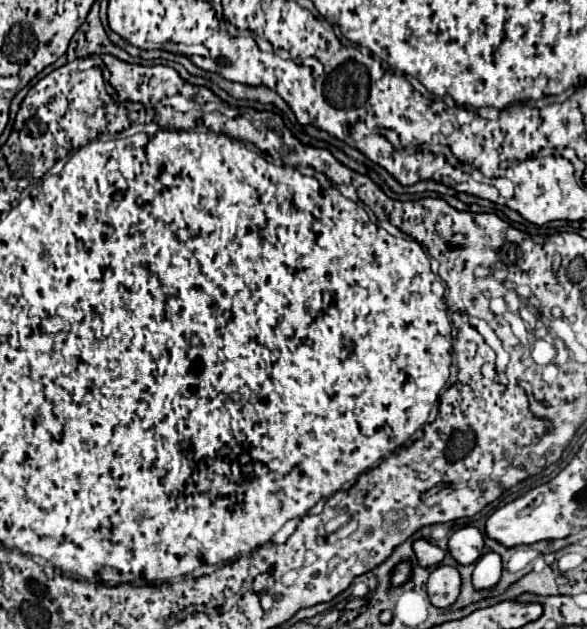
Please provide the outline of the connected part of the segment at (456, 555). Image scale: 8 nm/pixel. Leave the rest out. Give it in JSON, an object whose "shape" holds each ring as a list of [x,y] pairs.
{"shape":[[[466,526],[456,530],[448,540],[448,550],[458,564],[474,564],[484,548],[484,536],[478,528]]]}

